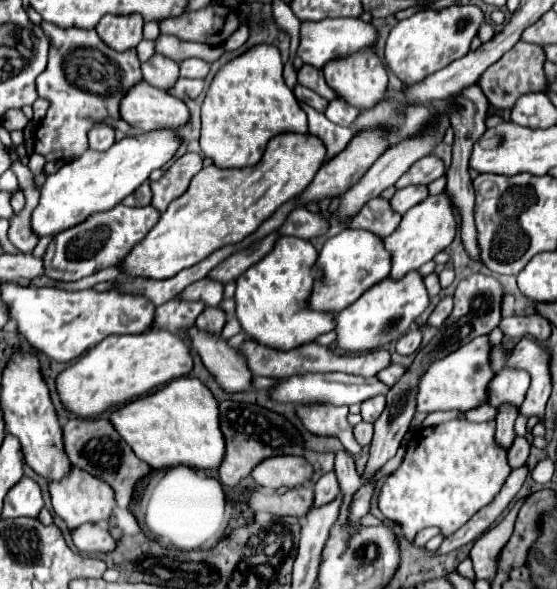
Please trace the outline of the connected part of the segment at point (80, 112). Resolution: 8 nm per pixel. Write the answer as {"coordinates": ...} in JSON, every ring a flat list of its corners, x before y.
{"coordinates":[[42,22,42,30,50,40,50,58,46,70,36,80,36,92,40,98,48,100,50,106,44,120,36,128,34,150,42,154,48,162,78,158,84,152,84,140,92,126,106,124,106,118,120,120,120,100,128,94,130,88,134,88,138,82,144,80,140,72,140,60,136,48,126,52,110,50,110,46,106,46,98,38,96,30,58,30,48,22]]}

